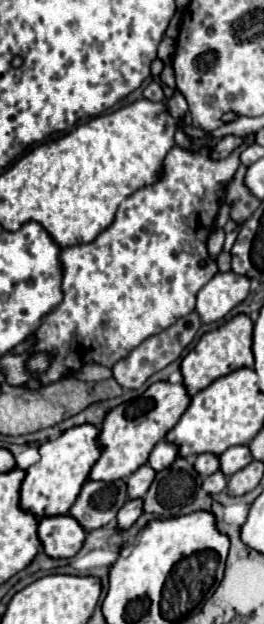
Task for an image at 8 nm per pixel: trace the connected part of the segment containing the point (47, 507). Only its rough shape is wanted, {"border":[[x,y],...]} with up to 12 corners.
{"border":[[68,428],[40,446],[24,510],[68,514],[102,454],[100,430]]}

